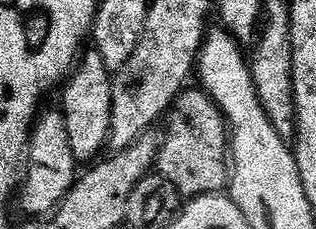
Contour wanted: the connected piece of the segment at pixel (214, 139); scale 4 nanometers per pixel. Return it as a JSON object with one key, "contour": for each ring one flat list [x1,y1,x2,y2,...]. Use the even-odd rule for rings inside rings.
{"contour":[[183,90,168,112,168,118,165,120,166,135,164,131,160,139,156,171,168,181,172,181,172,185,176,185,176,189,183,197,213,195,221,192,228,183,228,124,222,116,222,110,214,104,214,100,205,91,190,90]]}

